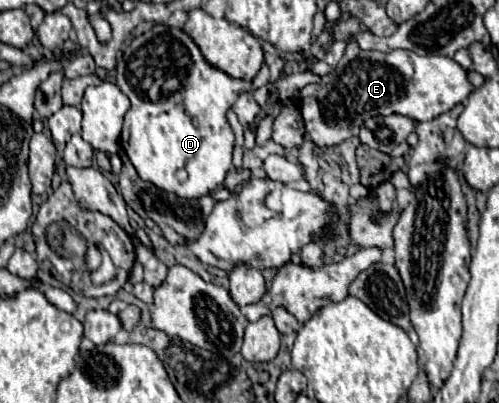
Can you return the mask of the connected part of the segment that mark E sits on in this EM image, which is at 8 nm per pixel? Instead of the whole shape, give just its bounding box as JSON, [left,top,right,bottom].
[299,38,473,146]

